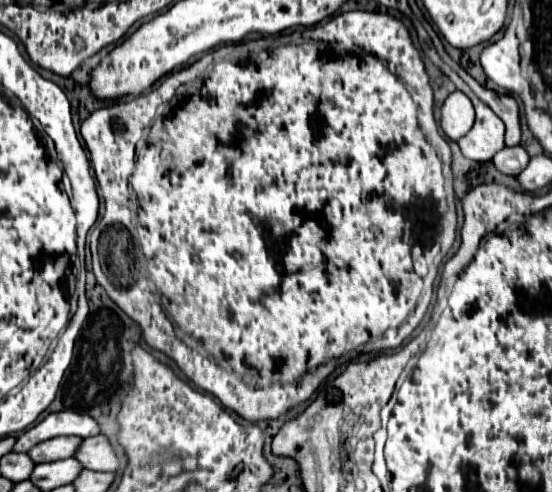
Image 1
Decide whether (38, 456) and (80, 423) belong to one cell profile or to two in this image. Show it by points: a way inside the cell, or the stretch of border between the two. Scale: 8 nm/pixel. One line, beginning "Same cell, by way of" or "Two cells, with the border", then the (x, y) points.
Two cells, with the border (28, 453), (29, 450), (37, 446), (37, 444), (40, 444), (41, 442), (46, 442), (51, 438), (56, 438), (57, 436), (76, 436), (84, 439)

